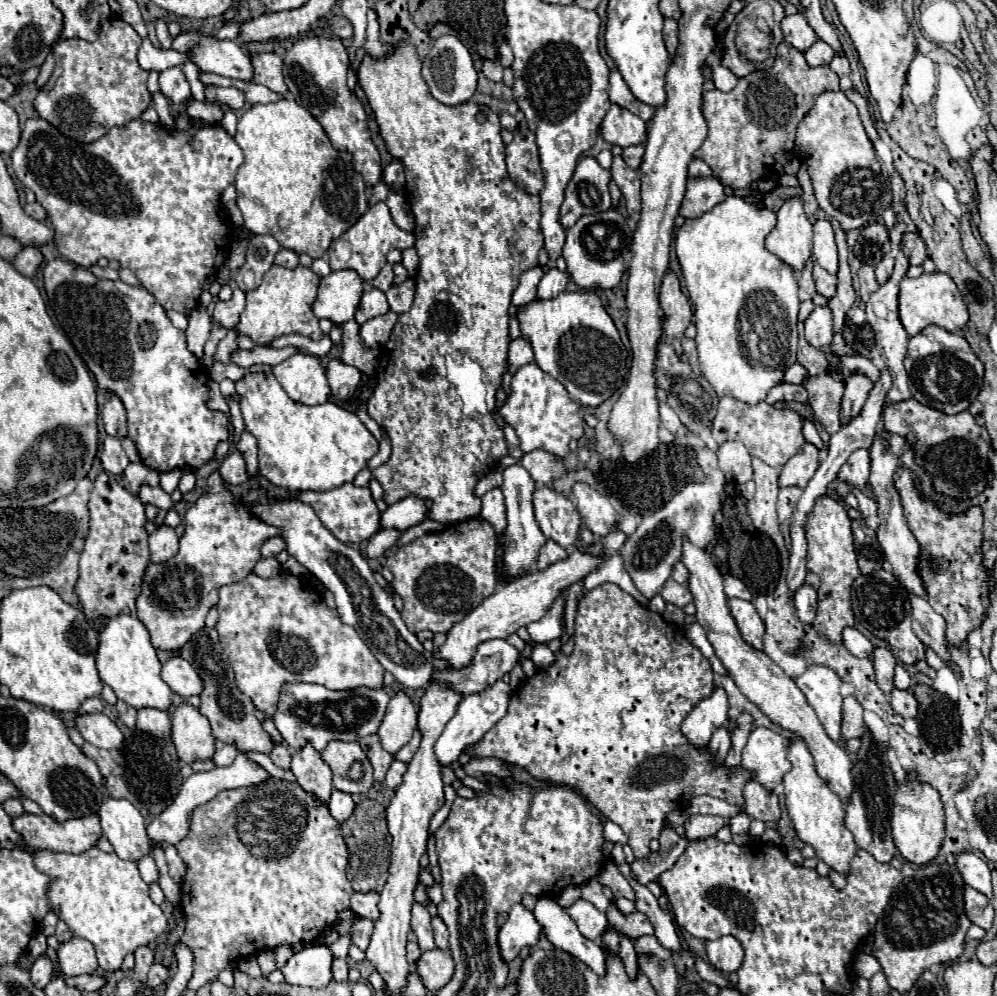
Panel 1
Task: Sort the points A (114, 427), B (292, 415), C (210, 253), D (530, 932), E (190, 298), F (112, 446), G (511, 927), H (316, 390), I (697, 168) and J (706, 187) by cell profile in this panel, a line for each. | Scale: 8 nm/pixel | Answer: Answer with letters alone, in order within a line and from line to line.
A
B
C E
D G
F
H
I
J

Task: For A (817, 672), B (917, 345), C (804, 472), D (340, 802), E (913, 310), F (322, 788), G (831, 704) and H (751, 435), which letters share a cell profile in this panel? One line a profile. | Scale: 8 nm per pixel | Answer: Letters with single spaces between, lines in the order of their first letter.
A G
B
C
D
E
F
H

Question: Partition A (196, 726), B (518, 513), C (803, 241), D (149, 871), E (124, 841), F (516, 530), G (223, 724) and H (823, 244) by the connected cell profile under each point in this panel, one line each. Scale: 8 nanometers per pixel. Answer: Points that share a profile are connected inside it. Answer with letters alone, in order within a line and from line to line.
A
B F
C
D
E
G
H

